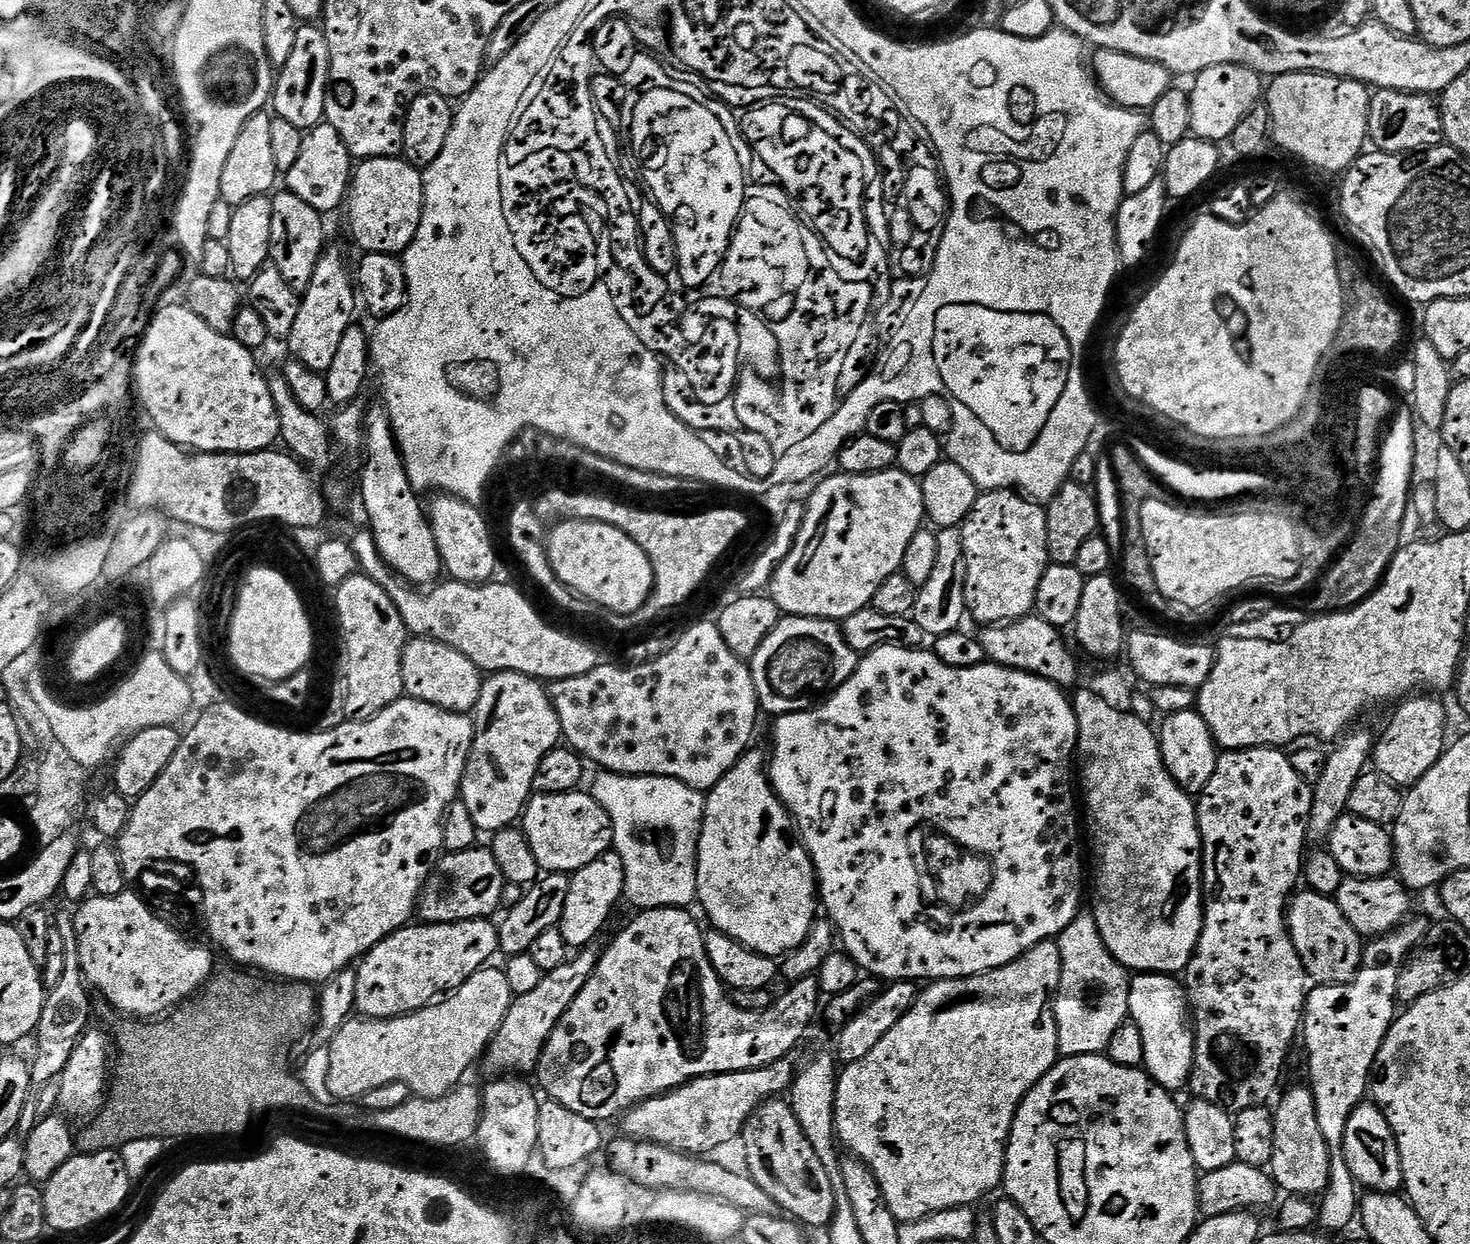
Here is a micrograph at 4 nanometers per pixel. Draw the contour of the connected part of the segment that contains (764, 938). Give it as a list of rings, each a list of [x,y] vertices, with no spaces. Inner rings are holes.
[[[749,750],[740,757],[735,765],[727,774],[719,780],[706,793],[704,801],[704,819],[700,822],[700,831],[696,841],[696,900],[698,904],[704,907],[704,912],[708,915],[708,920],[715,931],[726,934],[730,938],[734,938],[742,946],[746,946],[750,950],[754,950],[763,956],[771,956],[773,958],[783,958],[797,948],[802,941],[808,936],[808,931],[812,925],[812,921],[818,915],[818,889],[816,886],[816,871],[812,865],[812,860],[808,856],[803,843],[794,835],[794,821],[792,813],[788,811],[788,807],[780,801],[776,791],[772,788],[772,781],[768,778],[768,770],[766,767],[766,756],[755,750]]]

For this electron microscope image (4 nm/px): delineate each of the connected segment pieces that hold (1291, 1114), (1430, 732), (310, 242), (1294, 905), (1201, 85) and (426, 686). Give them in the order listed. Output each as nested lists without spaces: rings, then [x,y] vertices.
[[[1296,1084],[1274,1104],[1274,1154],[1270,1175],[1277,1189],[1289,1196],[1319,1197],[1330,1178],[1330,1150],[1322,1136],[1315,1113],[1315,1102],[1308,1086]]]
[[[1416,694],[1405,699],[1399,705],[1401,708],[1393,714],[1388,729],[1381,736],[1379,733],[1372,745],[1371,767],[1387,778],[1390,783],[1404,790],[1418,783],[1440,761],[1440,755],[1444,753],[1446,747],[1446,739],[1444,740],[1445,705],[1439,699],[1431,700],[1428,696],[1431,695]]]
[[[280,190],[272,196],[273,217],[270,221],[270,262],[286,278],[286,286],[303,294],[314,278],[314,266],[326,247],[321,213],[315,212],[302,198],[292,192]]]
[[[1311,890],[1303,891],[1297,891],[1291,897],[1286,909],[1286,919],[1288,933],[1292,935],[1292,941],[1298,950],[1298,958],[1304,967],[1304,973],[1308,975],[1309,981],[1315,982],[1317,985],[1345,984],[1355,977],[1356,971],[1360,968],[1362,937],[1354,930],[1354,926],[1350,926],[1350,922],[1342,914],[1342,910],[1337,906],[1333,897],[1320,896]]]
[[[1237,64],[1210,66],[1196,73],[1191,81],[1192,88],[1190,87],[1188,92],[1191,135],[1197,136],[1199,140],[1231,141],[1234,126],[1238,126],[1238,122],[1242,122],[1242,118],[1246,118],[1246,114],[1250,114],[1250,110],[1261,103],[1262,84],[1260,88],[1260,83],[1262,83],[1260,73]]]
[[[412,638],[400,655],[400,673],[404,696],[438,706],[447,712],[471,713],[478,702],[482,673],[479,668],[458,650],[437,640]]]

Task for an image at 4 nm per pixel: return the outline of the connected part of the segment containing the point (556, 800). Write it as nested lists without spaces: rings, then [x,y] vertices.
[[[587,791],[562,794],[536,794],[522,813],[522,831],[534,858],[545,873],[571,874],[590,866],[603,852],[612,848],[612,823],[602,806]]]

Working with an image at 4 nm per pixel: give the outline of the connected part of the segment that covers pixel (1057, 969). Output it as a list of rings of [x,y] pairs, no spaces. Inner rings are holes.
[[[1055,939],[1039,940],[1032,948],[1027,948],[1021,956],[988,972],[979,972],[977,976],[959,976],[956,980],[934,980],[928,988],[913,1000],[911,1008],[896,1023],[872,1050],[853,1064],[843,1065],[836,1078],[836,1134],[841,1145],[849,1148],[851,1155],[860,1160],[878,1178],[882,1194],[892,1207],[897,1221],[920,1220],[933,1212],[945,1208],[975,1205],[975,1200],[983,1198],[987,1192],[1001,1187],[1004,1178],[1004,1150],[1008,1143],[1008,1134],[1016,1117],[1016,1107],[1024,1100],[1024,1095],[1055,1066],[1060,1056],[1060,1043],[1056,1029],[1056,1010],[1054,1007],[1054,989],[1060,984],[1062,974],[1062,954]]]

